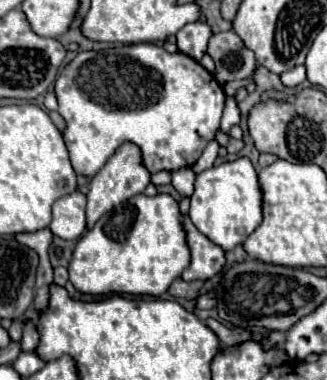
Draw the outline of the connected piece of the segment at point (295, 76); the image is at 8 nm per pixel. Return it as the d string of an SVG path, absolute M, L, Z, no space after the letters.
M297 66L297 68L289 70L289 72L279 74L279 76L281 76L283 86L287 86L287 88L295 88L295 86L299 86L301 82L305 82L305 68L303 68L303 66Z

